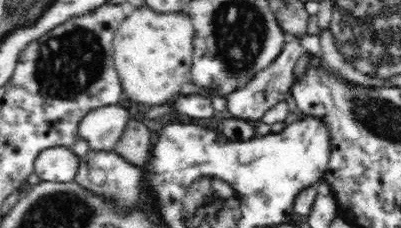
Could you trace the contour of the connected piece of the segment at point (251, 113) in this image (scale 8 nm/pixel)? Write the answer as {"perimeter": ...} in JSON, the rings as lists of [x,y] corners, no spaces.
{"perimeter":[[[293,37],[287,45],[282,49],[281,53],[274,59],[274,63],[253,76],[253,79],[237,91],[227,93],[224,96],[227,100],[226,109],[231,118],[241,119],[245,121],[260,120],[269,107],[280,103],[286,99],[285,95],[291,89],[291,73],[293,67],[297,63],[297,59],[301,57],[301,53],[306,51],[299,38]]]}

